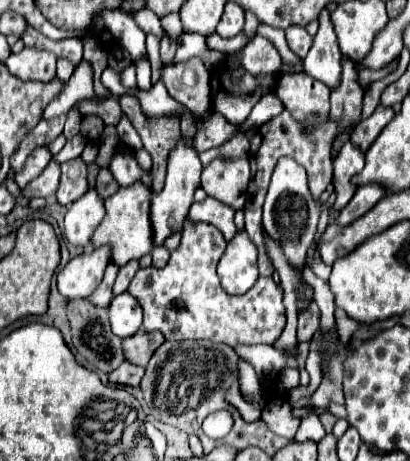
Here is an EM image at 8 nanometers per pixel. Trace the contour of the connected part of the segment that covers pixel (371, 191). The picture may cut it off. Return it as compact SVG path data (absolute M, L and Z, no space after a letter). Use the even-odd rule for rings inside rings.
M365 184L359 186L357 192L353 194L353 198L349 200L349 204L337 214L337 224L339 226L349 226L353 220L357 220L359 216L363 216L365 212L369 212L381 198L385 196L383 188L377 184Z

